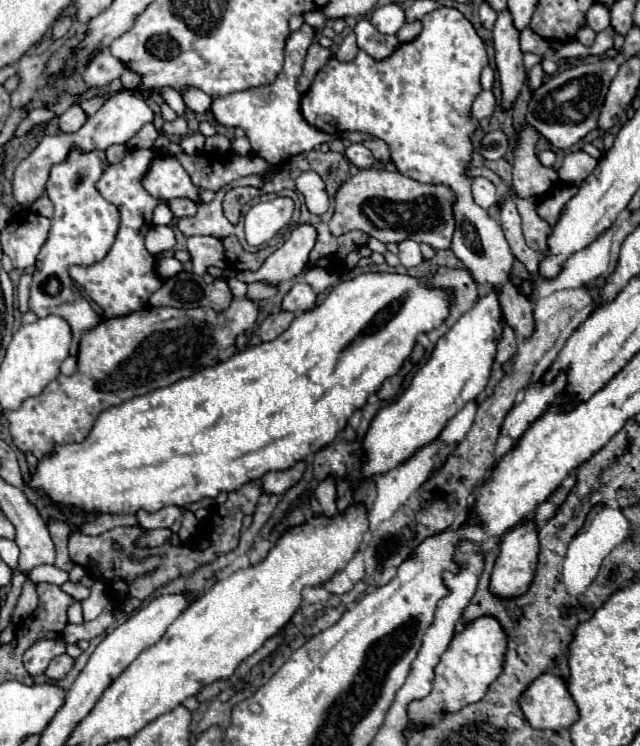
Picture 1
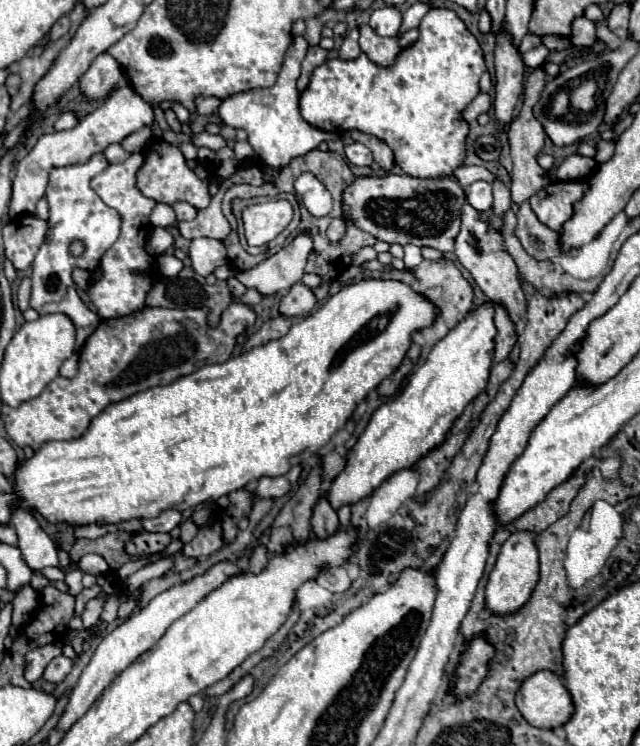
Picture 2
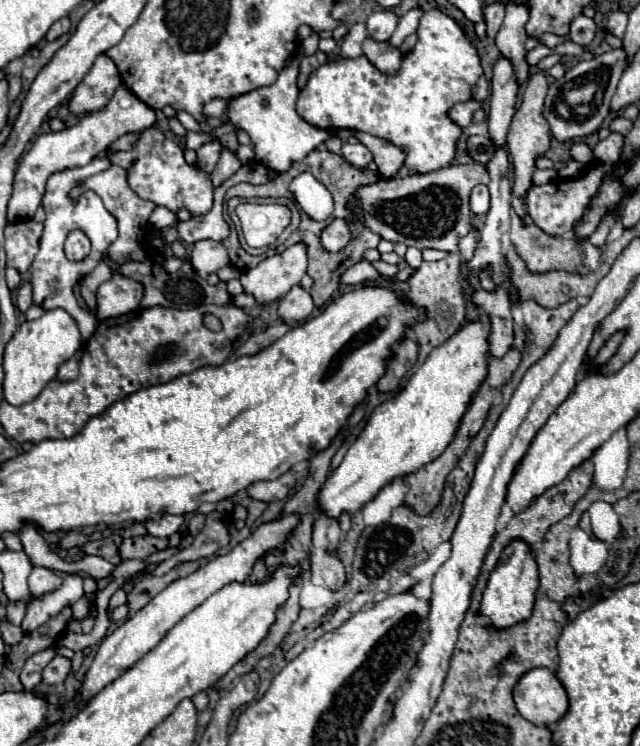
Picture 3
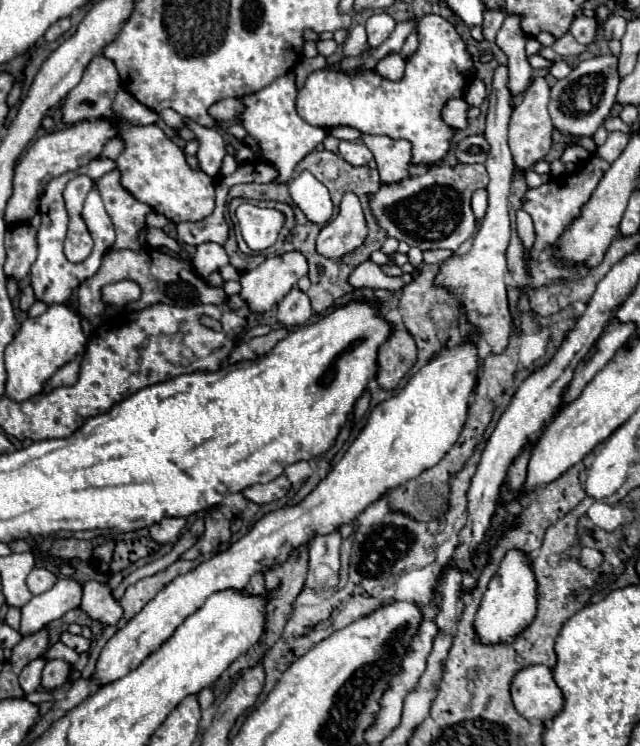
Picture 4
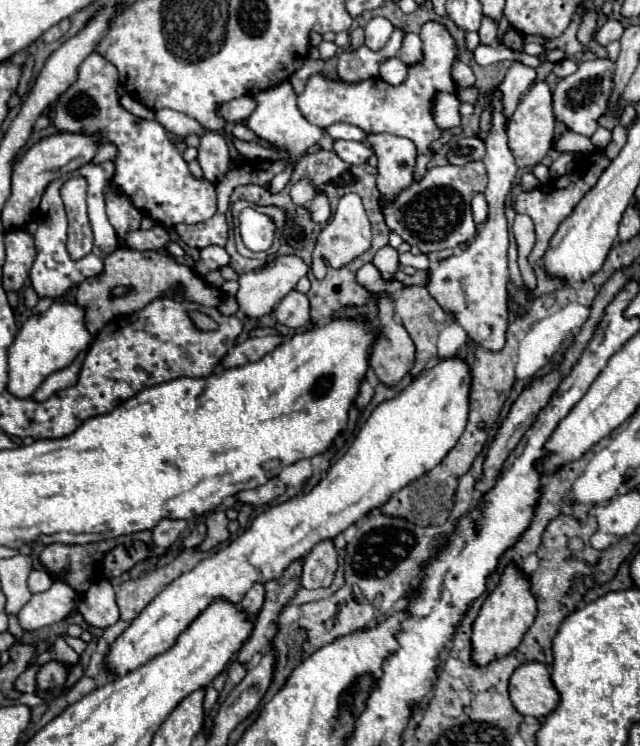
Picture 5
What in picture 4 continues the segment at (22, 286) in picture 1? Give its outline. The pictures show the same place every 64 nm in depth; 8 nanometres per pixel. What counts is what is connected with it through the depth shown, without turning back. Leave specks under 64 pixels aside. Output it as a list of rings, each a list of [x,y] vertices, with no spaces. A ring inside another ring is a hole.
[[[24,286],[24,288],[20,290],[20,308],[26,312],[34,302],[36,302],[36,298],[34,298],[32,286]]]

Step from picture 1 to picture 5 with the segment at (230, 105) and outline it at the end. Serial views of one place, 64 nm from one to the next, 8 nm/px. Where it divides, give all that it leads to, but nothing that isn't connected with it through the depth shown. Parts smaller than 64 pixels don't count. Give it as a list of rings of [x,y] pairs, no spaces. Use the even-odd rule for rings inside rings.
[[[282,82],[274,88],[268,88],[264,92],[258,92],[254,94],[254,100],[256,100],[256,110],[252,112],[252,116],[246,120],[246,124],[262,138],[262,140],[268,140],[270,144],[274,144],[276,148],[282,148],[282,150],[288,150],[290,158],[294,160],[298,154],[304,154],[310,146],[318,144],[318,140],[322,138],[322,128],[310,124],[302,112],[298,110],[296,106],[296,94],[290,86],[290,82]],[[290,162],[290,164],[288,164],[288,168],[286,168],[282,174],[278,174],[278,176],[276,176],[276,178],[270,182],[268,190],[270,190],[272,194],[276,194],[276,192],[282,192],[282,190],[284,190],[284,186],[286,186],[286,184],[288,184],[288,180],[290,180],[292,166],[294,166],[294,162]]]

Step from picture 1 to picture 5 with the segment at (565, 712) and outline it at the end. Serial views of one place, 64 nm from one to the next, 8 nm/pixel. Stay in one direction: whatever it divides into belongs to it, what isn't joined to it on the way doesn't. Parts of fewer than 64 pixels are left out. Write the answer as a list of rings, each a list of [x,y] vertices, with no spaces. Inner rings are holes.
[[[526,662],[510,676],[510,700],[522,716],[544,718],[560,702],[550,672],[542,662]]]

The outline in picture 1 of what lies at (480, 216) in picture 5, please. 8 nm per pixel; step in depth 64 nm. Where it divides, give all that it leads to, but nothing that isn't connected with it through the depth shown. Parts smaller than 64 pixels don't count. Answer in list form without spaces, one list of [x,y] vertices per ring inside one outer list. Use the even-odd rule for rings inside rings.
[[[474,178],[472,180],[472,196],[478,206],[488,210],[490,206],[496,204],[496,186],[486,178]]]

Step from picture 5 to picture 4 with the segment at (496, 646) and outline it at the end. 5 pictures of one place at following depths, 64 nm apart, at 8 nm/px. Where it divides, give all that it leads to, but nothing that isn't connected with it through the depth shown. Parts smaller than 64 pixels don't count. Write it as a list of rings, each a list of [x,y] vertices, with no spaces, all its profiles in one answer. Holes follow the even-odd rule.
[[[512,550],[502,560],[496,576],[490,580],[490,586],[482,598],[482,604],[480,604],[476,620],[474,620],[476,638],[484,646],[510,644],[526,626],[530,626],[534,616],[536,616],[534,572],[532,572],[528,558],[520,550]]]

